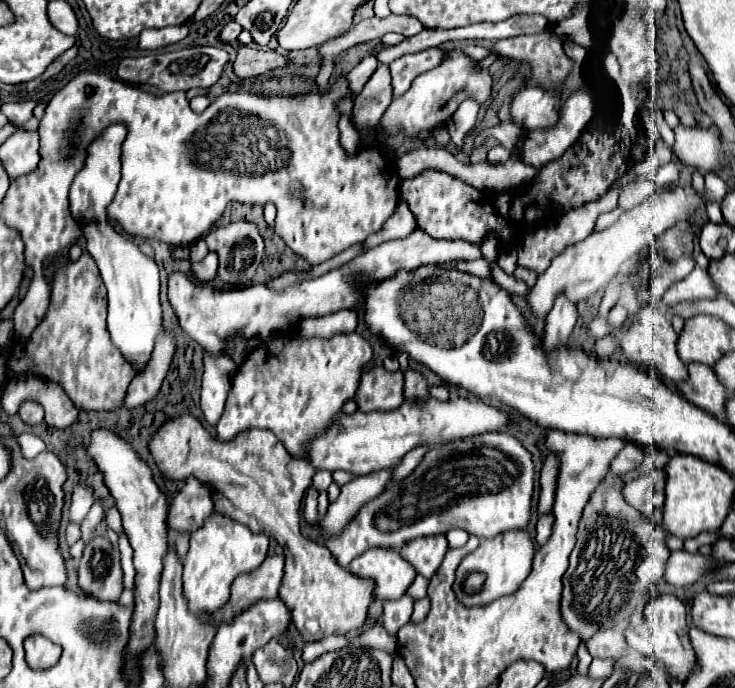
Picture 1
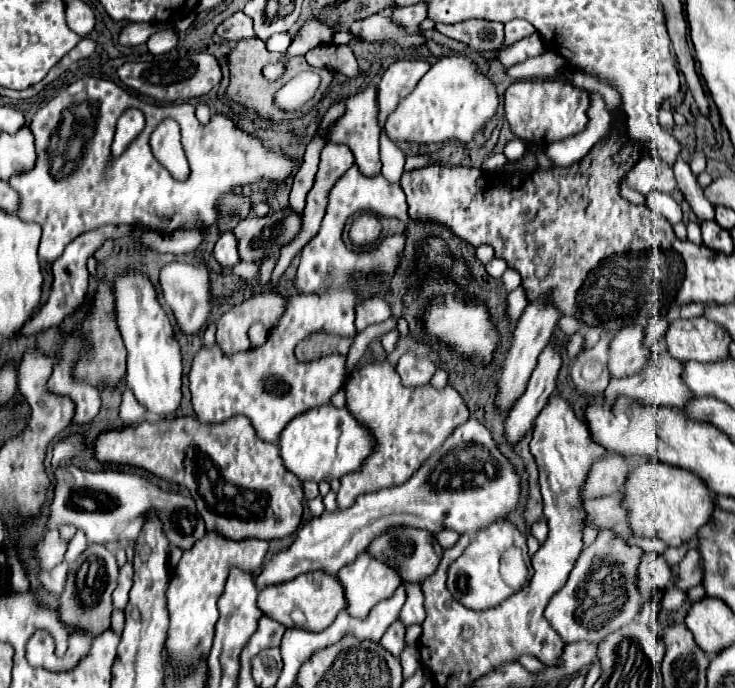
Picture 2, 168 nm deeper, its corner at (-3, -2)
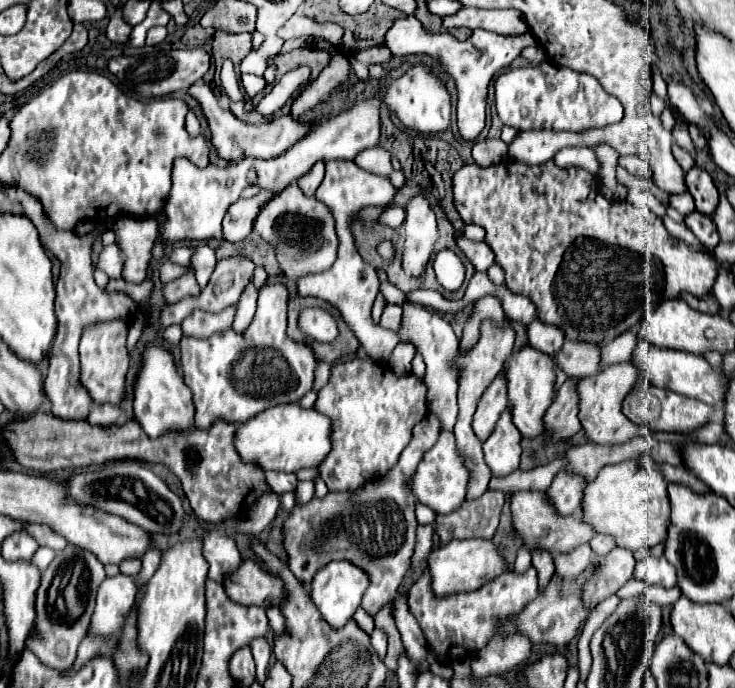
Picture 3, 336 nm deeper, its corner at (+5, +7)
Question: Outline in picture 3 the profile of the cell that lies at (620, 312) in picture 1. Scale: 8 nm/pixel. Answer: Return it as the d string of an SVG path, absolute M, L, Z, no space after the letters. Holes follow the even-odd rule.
M568 377L564 385L558 389L558 395L554 403L550 405L550 411L546 413L546 427L548 427L548 437L566 441L574 433L580 431L580 421L578 421L578 377Z

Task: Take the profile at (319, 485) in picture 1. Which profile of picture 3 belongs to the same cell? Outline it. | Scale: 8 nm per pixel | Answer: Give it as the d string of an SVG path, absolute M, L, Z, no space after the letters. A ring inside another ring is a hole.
M300 481L296 487L296 497L298 497L298 505L308 503L314 497L314 481Z

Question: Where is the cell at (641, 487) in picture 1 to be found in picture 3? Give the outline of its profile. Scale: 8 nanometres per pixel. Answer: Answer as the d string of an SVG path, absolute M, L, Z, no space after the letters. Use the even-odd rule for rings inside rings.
M516 491L512 495L514 529L530 549L532 547L544 547L548 551L568 553L574 547L588 543L596 535L594 527L582 521L582 511L576 515L574 513L572 515L560 515L556 511L556 507L552 507L552 505L554 503L548 499L548 495L544 495L544 491Z

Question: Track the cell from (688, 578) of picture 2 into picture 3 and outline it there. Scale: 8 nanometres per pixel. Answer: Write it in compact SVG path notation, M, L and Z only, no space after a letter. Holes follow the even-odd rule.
M650 555L638 563L636 579L646 581L648 585L662 585L670 589L676 585L676 569L672 567L672 563L668 563L668 559Z

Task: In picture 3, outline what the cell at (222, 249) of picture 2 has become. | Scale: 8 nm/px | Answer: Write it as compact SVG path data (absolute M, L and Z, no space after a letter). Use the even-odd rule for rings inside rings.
M260 191L252 199L238 199L224 217L222 239L228 243L244 241L246 235L250 233L250 227L252 227L254 215L258 213L258 207L262 203L266 203L266 199L270 199L270 197L272 197L270 191Z

